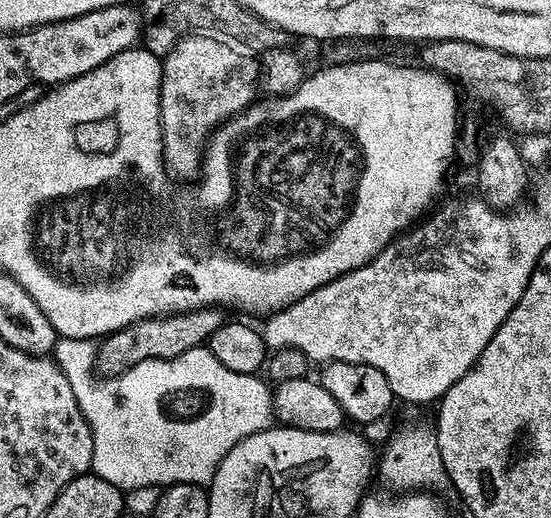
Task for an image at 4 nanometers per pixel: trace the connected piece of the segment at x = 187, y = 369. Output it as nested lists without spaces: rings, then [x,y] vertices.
[[[61,336],[56,342],[54,359],[62,370],[62,374],[66,374],[66,378],[70,382],[70,390],[74,390],[74,398],[78,398],[78,406],[92,431],[94,454],[92,455],[91,471],[95,475],[106,478],[106,482],[118,486],[124,492],[134,490],[138,486],[167,486],[170,484],[199,484],[207,486],[211,484],[222,458],[226,458],[226,454],[230,454],[230,450],[238,441],[250,438],[250,434],[258,434],[262,430],[273,427],[274,424],[274,392],[270,387],[269,381],[256,374],[238,374],[234,370],[226,370],[226,366],[222,366],[222,362],[218,362],[218,358],[214,358],[214,354],[206,346],[201,346],[194,350],[186,350],[186,354],[178,354],[178,358],[143,360],[138,362],[138,366],[126,370],[121,376],[97,379],[97,384],[92,381],[92,374],[94,376],[93,341]]]

